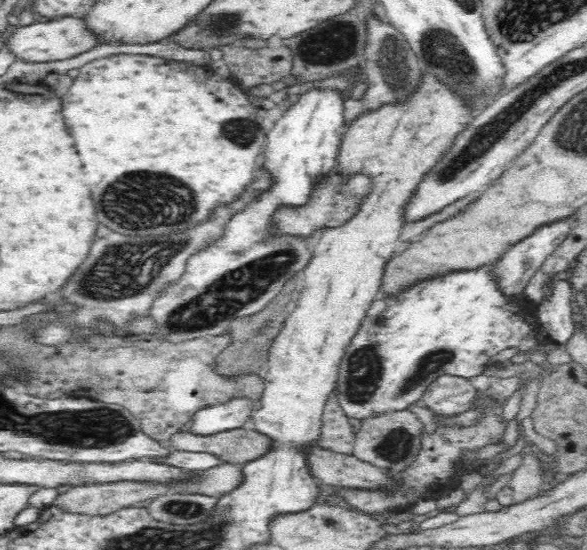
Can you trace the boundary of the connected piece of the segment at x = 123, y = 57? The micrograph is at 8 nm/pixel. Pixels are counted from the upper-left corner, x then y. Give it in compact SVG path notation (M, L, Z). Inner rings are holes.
M125 53L111 55L101 58L101 60L93 60L87 66L81 66L79 76L73 80L73 84L69 86L65 96L67 98L61 98L61 114L63 114L63 122L67 126L67 132L75 140L75 150L81 156L85 174L99 178L99 182L91 190L91 198L93 198L93 204L95 204L95 212L99 216L99 224L115 230L117 234L123 234L123 236L163 236L165 234L165 236L169 236L169 234L185 232L185 230L195 228L197 224L205 222L207 218L211 218L215 214L215 210L207 210L207 208L219 208L219 206L231 204L239 194L246 193L245 188L248 188L248 185L254 180L253 170L258 168L259 152L261 152L261 146L266 140L265 128L261 126L263 109L261 110L261 108L249 102L250 97L232 81L215 72L205 70L202 65L141 54L133 54L133 56ZM111 132L117 132L117 150L111 150ZM173 182L177 182L175 194L181 194L177 202L173 202L173 188L171 188ZM187 198L189 198L189 204L193 204L193 208L199 208L199 210L187 210Z

